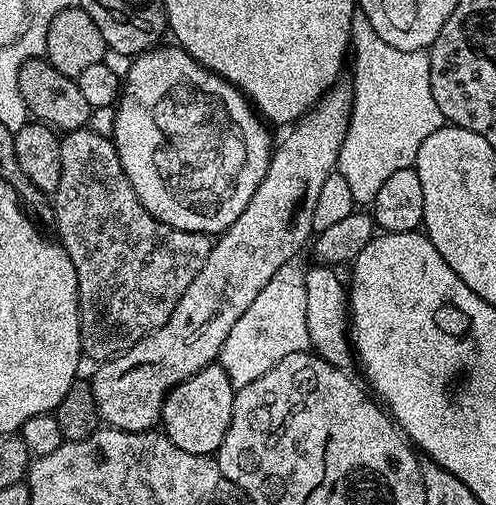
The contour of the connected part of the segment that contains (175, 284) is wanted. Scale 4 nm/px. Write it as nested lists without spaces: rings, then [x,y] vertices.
[[[89,127],[80,128],[77,132],[66,132],[63,133],[60,142],[60,153],[62,154],[62,174],[58,178],[58,186],[54,193],[54,199],[56,199],[56,232],[60,235],[57,236],[58,243],[66,250],[70,262],[74,262],[74,270],[78,274],[80,347],[83,355],[87,359],[89,356],[90,359],[96,360],[95,362],[103,362],[120,355],[127,348],[133,348],[149,332],[153,332],[155,328],[166,323],[174,310],[174,306],[178,306],[178,302],[182,298],[186,286],[190,286],[190,282],[194,282],[194,274],[198,274],[198,270],[202,270],[202,266],[212,249],[213,241],[202,233],[183,232],[177,228],[171,228],[168,224],[161,222],[161,220],[155,220],[142,206],[140,199],[134,194],[134,190],[122,170],[122,162],[116,153],[116,146],[109,137],[99,136]]]

